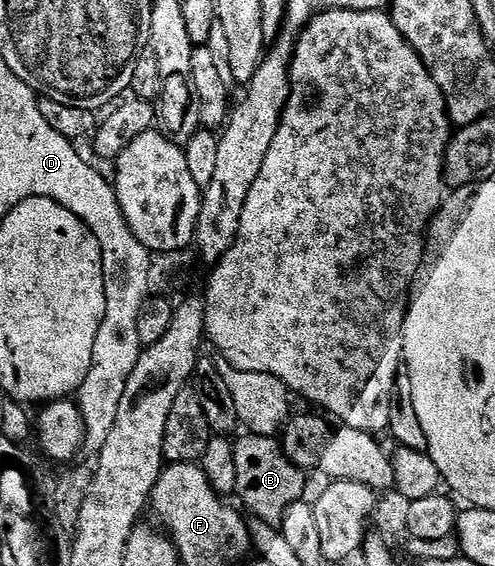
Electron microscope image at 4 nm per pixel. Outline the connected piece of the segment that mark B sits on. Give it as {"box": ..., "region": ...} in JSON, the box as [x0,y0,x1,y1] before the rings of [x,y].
{"box":[234,435,306,523],"region":[[[245,435],[234,443],[236,472],[238,472],[237,496],[248,508],[256,511],[265,522],[278,523],[292,503],[303,500],[306,481],[303,470],[286,455],[279,438]]]}

